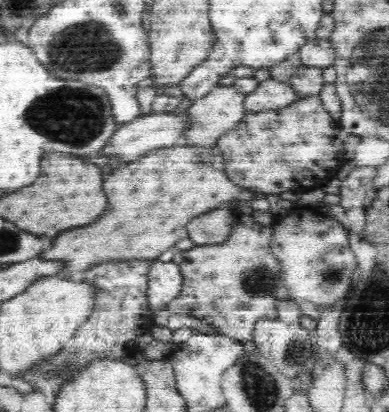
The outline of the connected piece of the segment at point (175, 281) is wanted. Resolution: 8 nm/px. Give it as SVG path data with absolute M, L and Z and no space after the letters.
M156 259L151 263L147 273L147 300L153 312L167 309L167 305L180 295L182 274L176 263L161 262Z

